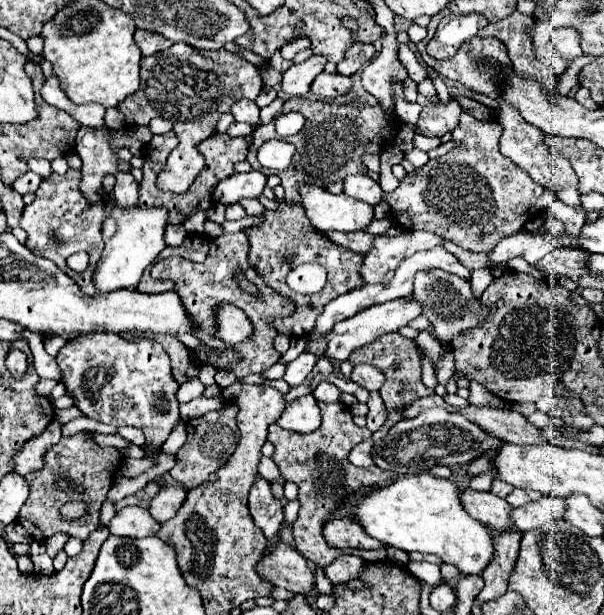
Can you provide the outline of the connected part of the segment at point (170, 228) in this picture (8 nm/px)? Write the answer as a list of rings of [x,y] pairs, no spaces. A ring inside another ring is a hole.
[[[168,224],[165,231],[165,241],[169,246],[179,246],[182,244],[184,239],[188,236],[188,233],[184,226]]]

